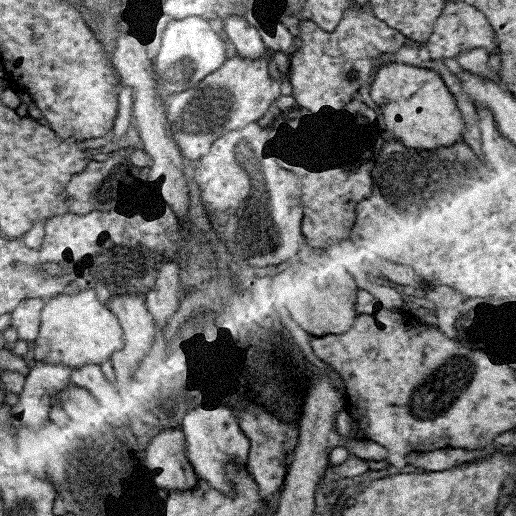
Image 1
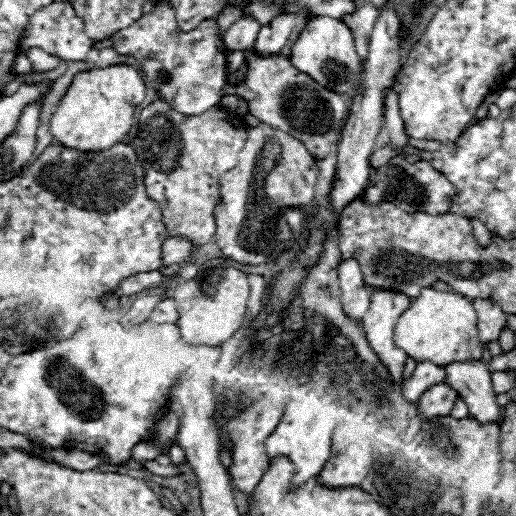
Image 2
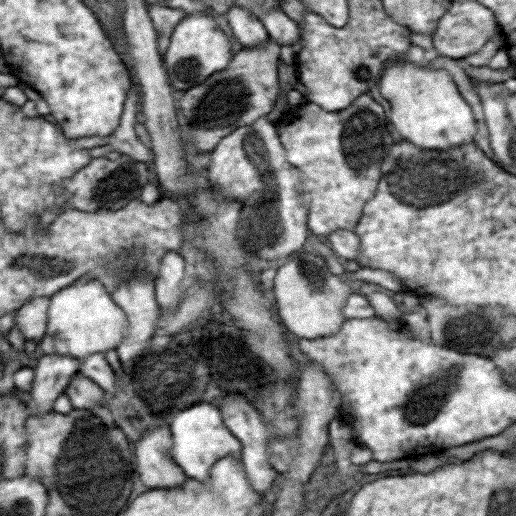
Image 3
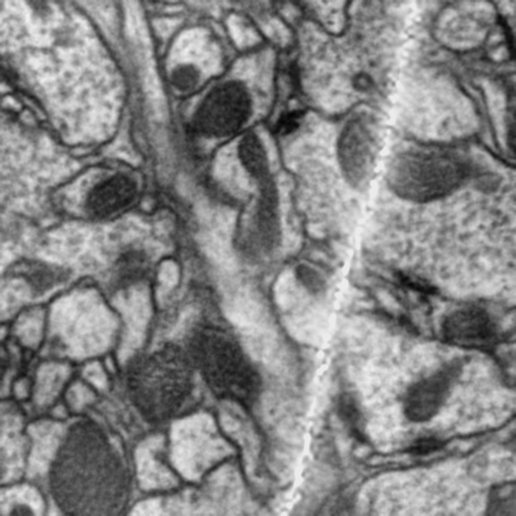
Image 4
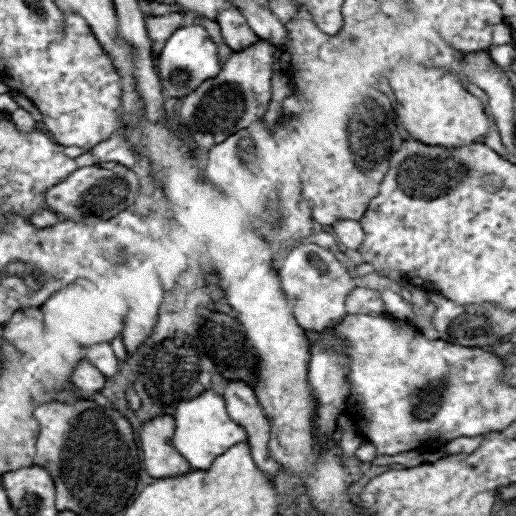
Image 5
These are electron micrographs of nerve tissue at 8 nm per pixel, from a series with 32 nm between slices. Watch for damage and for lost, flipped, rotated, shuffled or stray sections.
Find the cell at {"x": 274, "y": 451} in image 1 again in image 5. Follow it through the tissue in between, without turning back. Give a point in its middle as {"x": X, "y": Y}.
{"x": 243, "y": 408}

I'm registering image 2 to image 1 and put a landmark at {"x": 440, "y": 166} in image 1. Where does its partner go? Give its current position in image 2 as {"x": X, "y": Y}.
{"x": 76, "y": 165}

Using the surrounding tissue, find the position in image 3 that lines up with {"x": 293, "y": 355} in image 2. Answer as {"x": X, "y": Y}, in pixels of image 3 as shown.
{"x": 230, "y": 350}

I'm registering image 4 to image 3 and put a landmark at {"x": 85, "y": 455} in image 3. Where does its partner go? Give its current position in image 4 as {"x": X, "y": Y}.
{"x": 83, "y": 462}

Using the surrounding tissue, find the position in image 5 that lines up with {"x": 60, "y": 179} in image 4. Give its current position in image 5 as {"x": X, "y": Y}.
{"x": 55, "y": 179}

